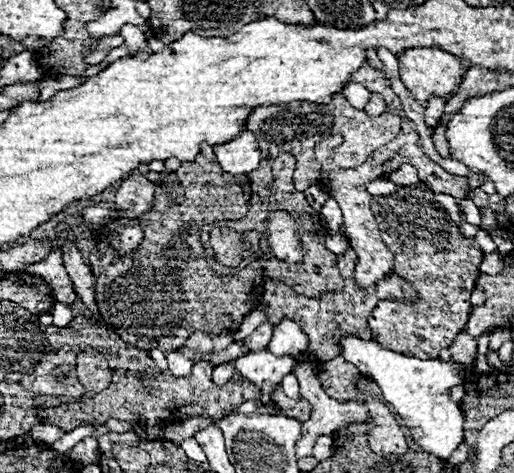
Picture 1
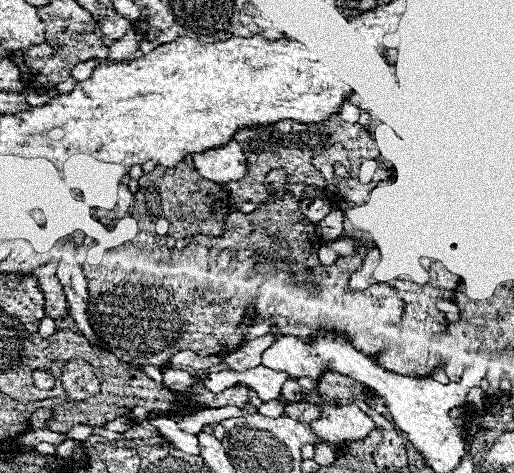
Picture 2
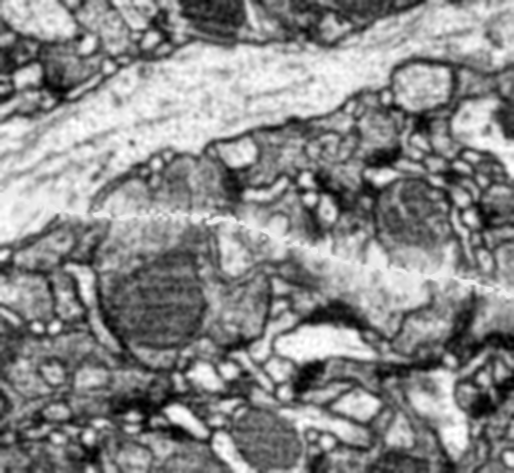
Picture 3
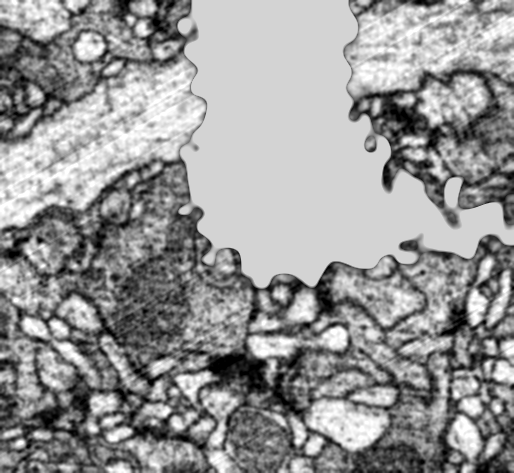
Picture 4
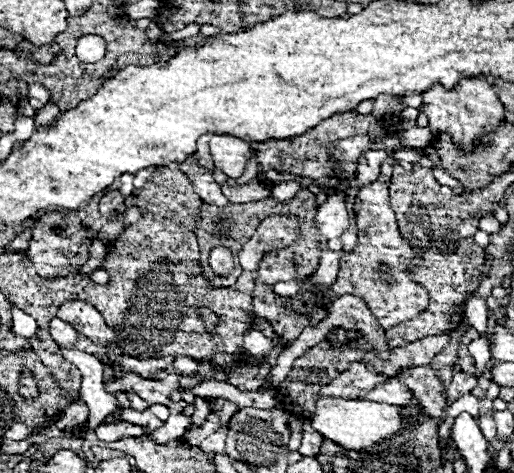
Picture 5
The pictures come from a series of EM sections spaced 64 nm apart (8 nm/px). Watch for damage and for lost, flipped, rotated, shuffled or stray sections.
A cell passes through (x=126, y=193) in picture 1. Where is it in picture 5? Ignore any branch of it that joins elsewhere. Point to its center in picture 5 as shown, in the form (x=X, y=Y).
(x=113, y=206)

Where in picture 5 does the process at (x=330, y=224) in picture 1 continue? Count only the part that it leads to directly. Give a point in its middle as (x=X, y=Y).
(x=332, y=219)

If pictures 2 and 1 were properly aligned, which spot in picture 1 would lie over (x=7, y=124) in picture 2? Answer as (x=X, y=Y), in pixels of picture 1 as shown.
(x=15, y=118)

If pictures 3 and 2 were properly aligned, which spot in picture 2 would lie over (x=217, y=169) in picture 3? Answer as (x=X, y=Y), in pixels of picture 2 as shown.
(x=194, y=184)

